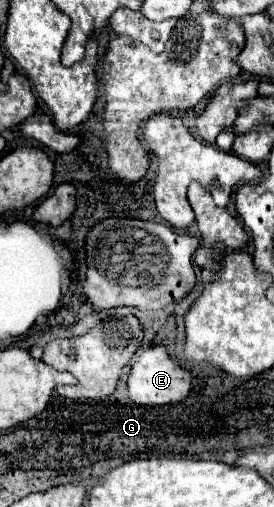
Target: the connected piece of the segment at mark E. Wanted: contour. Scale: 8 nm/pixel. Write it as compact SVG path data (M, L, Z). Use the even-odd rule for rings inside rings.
M150 346L144 352L140 352L130 368L128 374L128 398L134 404L140 406L160 406L160 404L172 404L172 402L180 402L188 396L190 392L190 374L186 370L182 370L168 354L168 350L164 346Z

